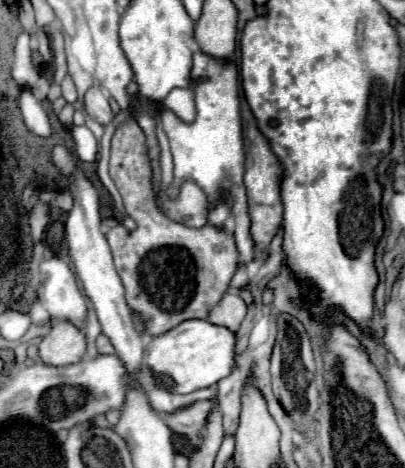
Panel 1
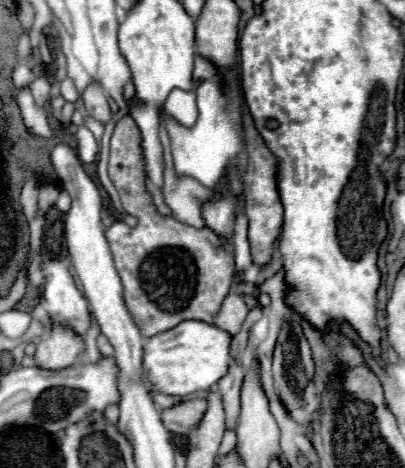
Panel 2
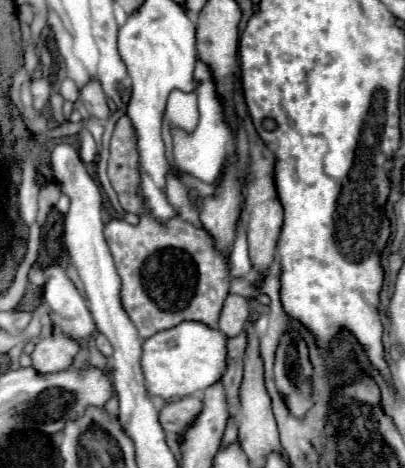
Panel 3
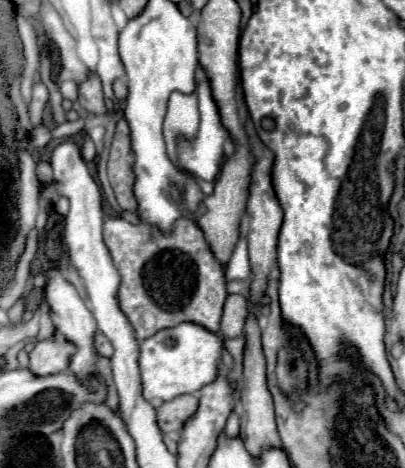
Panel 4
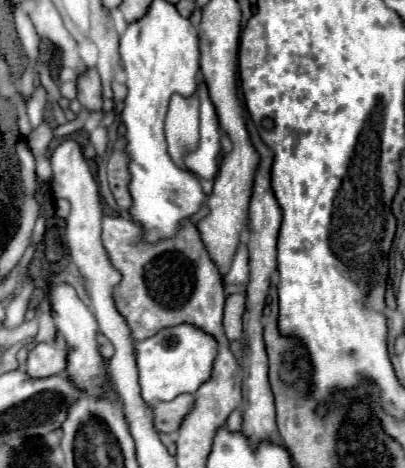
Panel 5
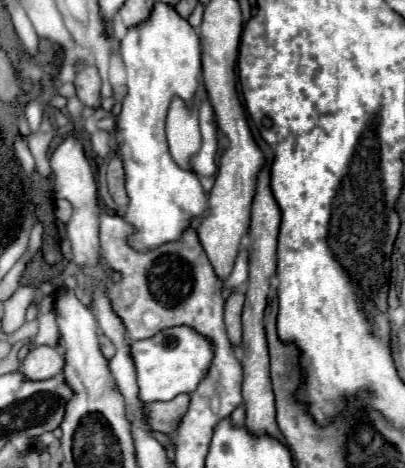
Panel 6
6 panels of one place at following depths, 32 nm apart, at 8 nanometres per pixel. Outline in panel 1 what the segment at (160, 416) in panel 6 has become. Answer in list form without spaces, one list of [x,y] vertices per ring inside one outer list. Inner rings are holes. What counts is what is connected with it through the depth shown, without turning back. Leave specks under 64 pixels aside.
[[[198,400],[176,412],[164,414],[162,418],[172,432],[184,434],[184,436],[196,436],[200,428],[204,428],[204,416],[208,416],[210,406],[212,406],[210,400]]]

